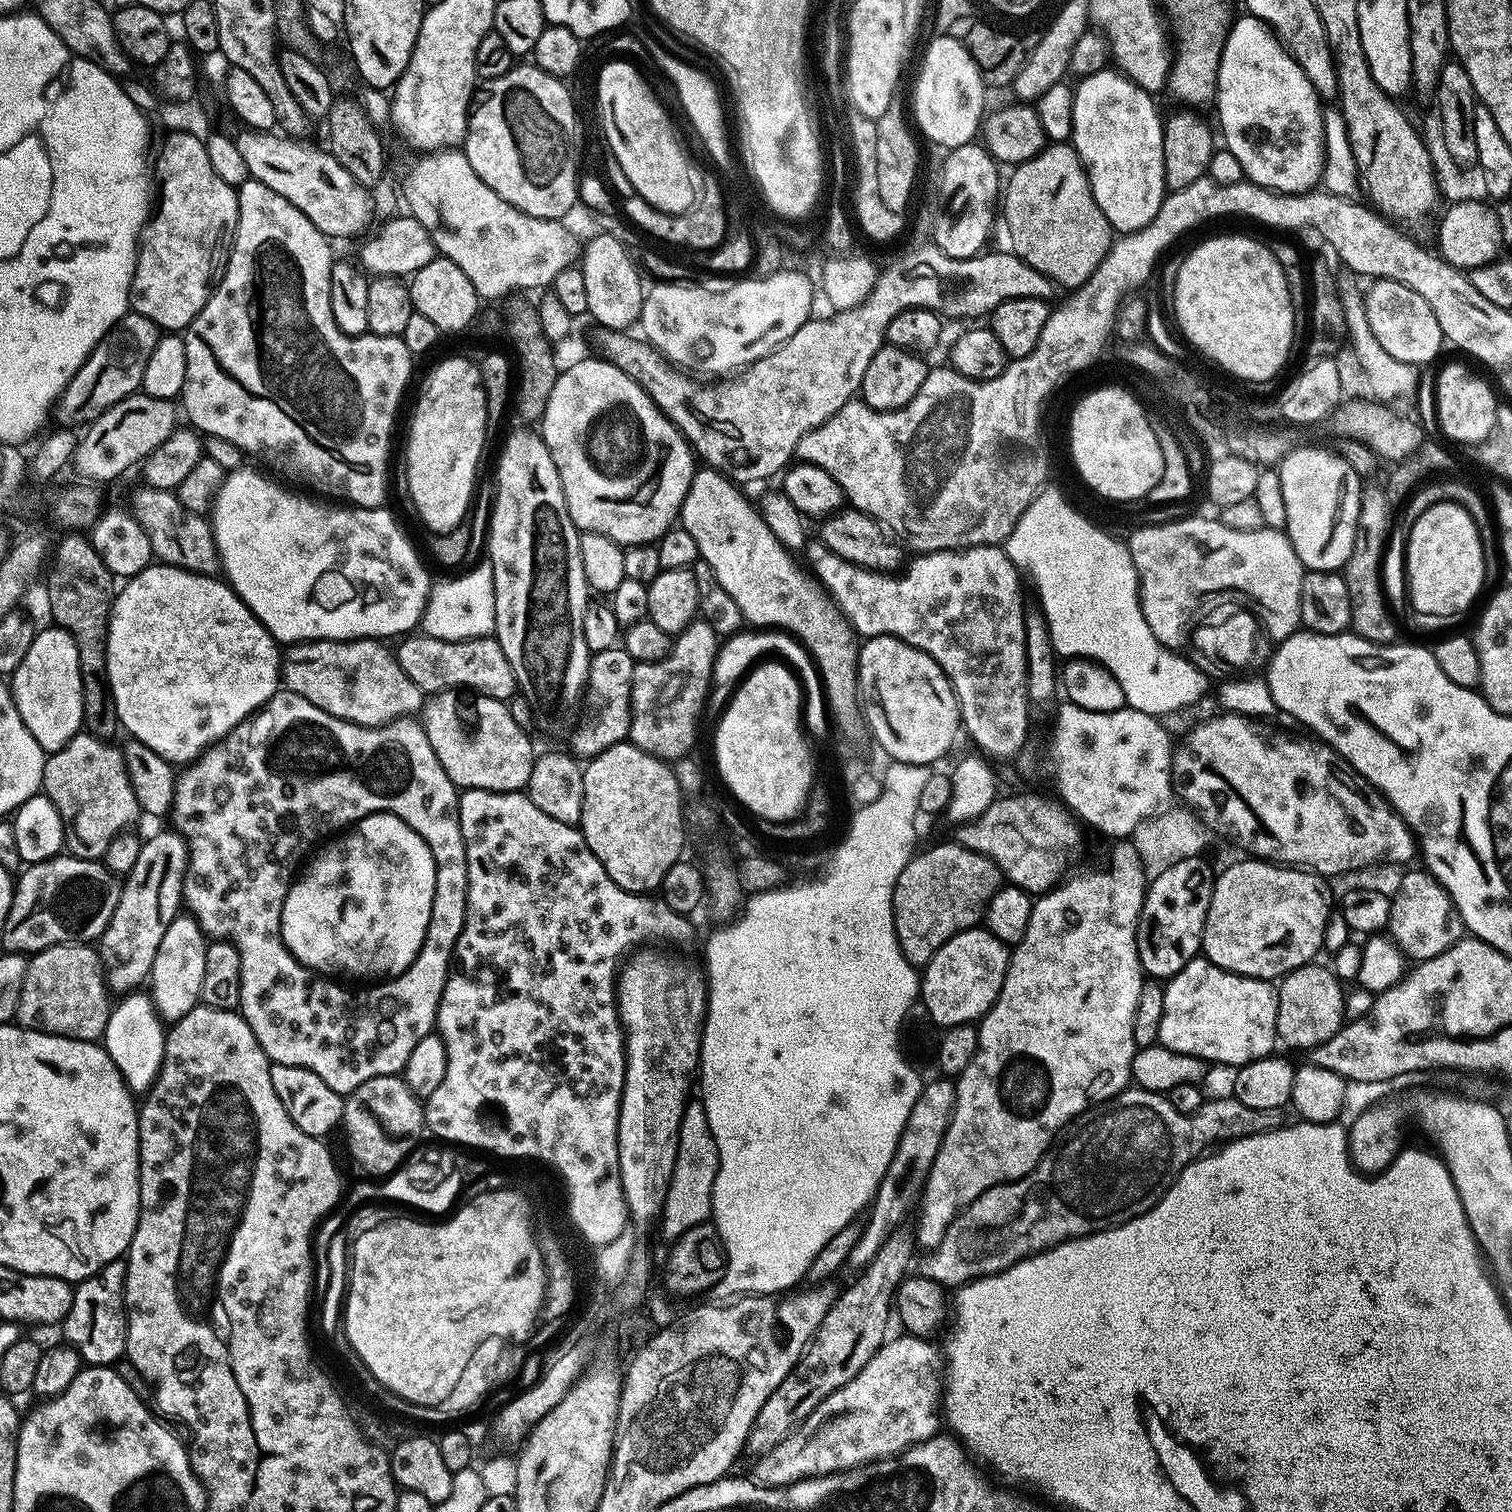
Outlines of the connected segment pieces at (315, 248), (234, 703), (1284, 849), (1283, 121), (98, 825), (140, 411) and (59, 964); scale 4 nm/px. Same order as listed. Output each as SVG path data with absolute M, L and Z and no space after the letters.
M251 178L246 183L239 185L236 197L238 198L236 237L232 240L232 251L228 253L228 264L224 268L224 276L220 283L212 289L212 297L208 299L206 306L202 306L200 313L188 323L187 328L183 329L182 332L186 346L186 382L182 393L183 415L186 417L187 423L205 437L226 438L226 442L234 442L234 446L238 446L249 457L257 456L258 459L265 460L274 471L281 472L285 476L285 478L283 477L285 481L297 480L298 483L305 484L306 487L313 488L316 492L321 492L324 495L321 497L332 498L328 496L337 496L340 499L337 501L347 502L357 508L381 507L385 503L384 499L388 496L388 451L392 448L392 427L396 424L396 411L400 408L400 399L403 398L404 391L408 388L408 379L412 376L412 363L414 363L412 352L406 346L403 336L374 336L371 334L347 336L338 326L338 322L334 322L334 310L330 310L330 282L332 281L332 265L334 263L332 248L328 245L331 243L329 237L322 235L318 226L314 226L314 222L310 222L310 218L306 218L306 214L302 214L302 210L298 210L298 206L294 206L286 198L282 198L282 194L274 194L274 190L270 190L270 186Z
M153 562L143 568L137 576L127 577L128 584L119 589L116 599L112 601L112 613L108 623L108 679L110 704L114 709L115 719L129 733L131 739L146 745L154 754L167 760L173 766L187 766L195 762L210 746L216 745L224 736L230 734L243 720L247 720L268 699L273 696L282 684L282 648L275 638L266 630L266 626L241 602L235 590L223 579L203 576L200 573L188 572L175 568L174 565Z
M1221 715L1214 717L1213 720L1206 721L1205 724L1198 725L1181 744L1179 741L1173 757L1174 788L1178 793L1179 799L1181 796L1184 799L1181 801L1185 805L1195 809L1217 837L1220 835L1225 836L1228 840L1237 840L1248 851L1245 853L1251 854L1253 857L1281 866L1295 866L1311 870L1316 875L1325 878L1340 876L1343 872L1348 871L1356 872L1359 868L1368 868L1371 864L1378 863L1379 860L1389 860L1392 864L1404 864L1412 855L1417 855L1418 844L1412 835L1412 829L1393 810L1387 798L1364 776L1359 776L1329 744L1325 744L1316 738L1303 740L1305 738L1303 735L1281 730L1279 727L1273 726L1268 722L1257 723L1260 725L1257 726L1255 732L1251 724L1253 721L1247 715Z
M1244 14L1241 20L1233 19L1228 29L1228 37L1224 43L1224 49L1220 55L1222 63L1218 66L1218 78L1216 79L1216 94L1214 97L1214 105L1216 104L1216 116L1220 119L1220 128L1218 124L1218 132L1222 137L1222 144L1228 149L1230 154L1234 154L1241 162L1242 170L1245 177L1251 183L1262 186L1263 188L1273 188L1275 192L1310 192L1313 191L1321 183L1324 175L1324 136L1323 136L1323 114L1322 98L1316 92L1316 88L1310 82L1310 78L1306 78L1306 74L1302 70L1302 66L1298 66L1298 62L1287 50L1281 46L1280 40L1272 33L1272 29L1268 25L1258 19L1257 16Z
M87 730L77 732L70 742L62 750L51 753L47 757L44 770L44 782L42 792L48 796L50 802L57 808L57 812L63 818L72 816L64 826L64 839L69 853L83 860L100 860L106 854L106 848L114 842L116 836L125 831L127 824L132 824L136 816L141 815L140 803L134 792L128 766L124 760L124 753L119 747L107 744L96 736L91 736Z
M137 394L122 398L110 410L102 413L97 420L87 425L85 436L79 437L74 453L74 468L81 472L88 482L116 480L127 468L139 465L162 442L176 432L182 420L182 412L176 400L163 400Z
M91 943L87 944L60 944L58 946L50 946L46 950L35 953L28 961L28 970L26 978L22 982L22 998L18 998L18 1010L16 1011L15 1023L21 1028L29 1028L35 1032L45 1032L51 1036L61 1036L62 1038L70 1038L71 1040L91 1040L99 1041L106 1030L106 1022L110 1018L114 1004L113 1001L108 1001L110 997L110 989L106 975L104 973L104 963L100 961L100 953Z

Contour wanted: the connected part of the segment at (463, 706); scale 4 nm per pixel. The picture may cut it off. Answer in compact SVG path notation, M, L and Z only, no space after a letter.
M456 690L438 692L425 699L423 716L422 727L426 738L430 738L430 746L438 762L442 762L442 770L446 770L457 789L481 788L491 792L518 792L527 789L534 751L532 752L532 744L524 733L527 731L518 722L514 722L512 709L505 701L479 694L461 694Z

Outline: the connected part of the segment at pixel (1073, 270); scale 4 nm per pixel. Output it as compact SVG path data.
M1052 142L1034 158L1015 165L1011 172L1012 177L1007 177L1002 188L1011 251L1061 289L1081 288L1112 249L1114 229L1094 202L1080 155L1071 143Z

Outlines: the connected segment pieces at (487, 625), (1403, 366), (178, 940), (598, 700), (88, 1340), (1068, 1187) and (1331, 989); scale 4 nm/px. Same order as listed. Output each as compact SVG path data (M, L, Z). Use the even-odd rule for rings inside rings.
M481 562L477 568L452 576L449 580L437 579L424 607L422 632L425 636L443 640L473 640L479 636L491 636L496 630L494 610L494 574L492 565Z
M1342 272L1337 275L1342 306L1346 314L1350 346L1352 344L1354 356L1358 360L1358 364L1364 372L1366 382L1373 393L1370 394L1381 403L1394 404L1394 401L1397 399L1410 398L1415 394L1418 386L1417 369L1413 365L1396 360L1382 348L1380 342L1372 333L1372 328L1370 328L1365 295L1363 290L1361 292L1358 283L1360 283L1359 279L1353 273Z
M178 914L168 924L166 934L162 934L162 946L154 954L154 966L150 977L150 995L157 1012L165 1021L181 1020L190 1010L201 1003L202 977L206 971L206 950L209 941L199 922L191 914Z
M623 646L591 653L582 715L571 733L571 736L573 735L571 751L577 757L591 758L602 754L610 746L621 743L626 732L625 718L632 715L632 675L636 666L636 661L630 658L630 654ZM600 716L608 717L603 720ZM620 716L624 716L624 720Z
M123 1259L110 1262L95 1276L79 1281L72 1293L70 1314L62 1322L64 1339L79 1354L81 1361L88 1366L112 1366L125 1355L126 1334L128 1333L128 1311L124 1308L124 1283L126 1282L127 1263Z
M1141 1090L1136 1094L1137 1096L1129 1098L1128 1104L1110 1109L1106 1116L1096 1116L1093 1120L1084 1118L1065 1128L1053 1140L1052 1147L1040 1159L1038 1166L1034 1166L1030 1176L996 1184L964 1208L951 1224L946 1238L931 1253L932 1259L922 1268L923 1275L941 1287L957 1288L984 1273L998 1272L1020 1260L1037 1256L1039 1252L1045 1252L1056 1244L1076 1240L1079 1236L1092 1236L1096 1232L1105 1232L1108 1228L1117 1228L1125 1221L1150 1211L1168 1193L1169 1186L1174 1183L1180 1171L1205 1150L1221 1142L1273 1132L1286 1124L1284 1108L1254 1110L1254 1106L1242 1106L1242 1102L1235 1098L1205 1099L1199 1112L1188 1115L1179 1113L1171 1105L1167 1095ZM1016 1243L1025 1244L1025 1248L1016 1252ZM984 1248L989 1248L993 1256L984 1256Z
M1320 962L1304 964L1301 968L1295 968L1287 976L1279 981L1276 997L1278 998L1278 1018L1276 1019L1276 1035L1279 1043L1289 1044L1292 1048L1304 1048L1311 1050L1314 1046L1324 1044L1338 1030L1344 1027L1346 1021L1344 1018L1344 997L1345 989L1340 989L1342 982L1332 972L1331 967L1320 965Z

